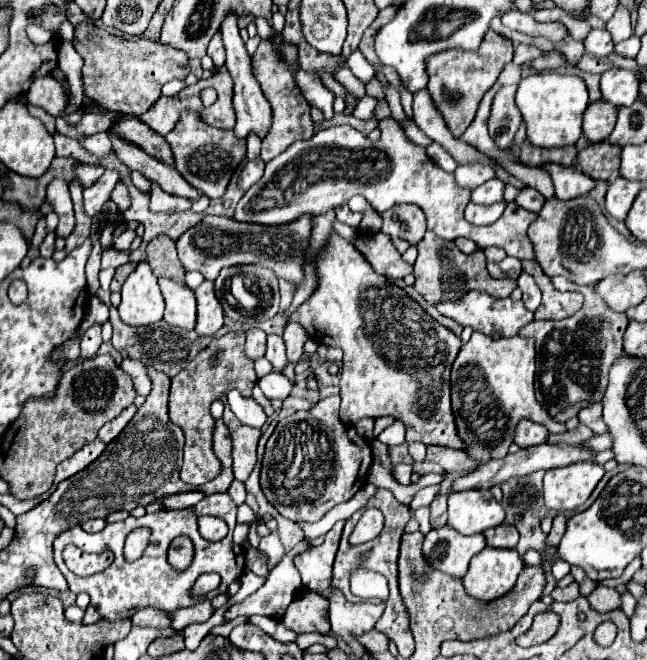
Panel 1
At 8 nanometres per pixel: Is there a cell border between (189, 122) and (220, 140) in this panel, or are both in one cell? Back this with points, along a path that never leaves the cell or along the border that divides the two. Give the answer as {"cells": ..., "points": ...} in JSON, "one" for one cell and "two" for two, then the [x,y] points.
{"cells":"one","points":[[196,134]]}

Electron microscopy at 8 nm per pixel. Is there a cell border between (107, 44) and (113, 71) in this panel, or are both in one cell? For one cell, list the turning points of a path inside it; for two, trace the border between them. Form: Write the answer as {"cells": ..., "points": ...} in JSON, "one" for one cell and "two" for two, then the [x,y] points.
{"cells":"one","points":[[114,55]]}

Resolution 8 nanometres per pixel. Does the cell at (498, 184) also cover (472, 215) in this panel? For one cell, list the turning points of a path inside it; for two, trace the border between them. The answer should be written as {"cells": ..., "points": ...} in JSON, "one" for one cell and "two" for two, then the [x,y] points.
{"cells":"two","points":[[470,202],[475,203],[477,206],[480,206],[493,205],[494,203],[505,201]]}

